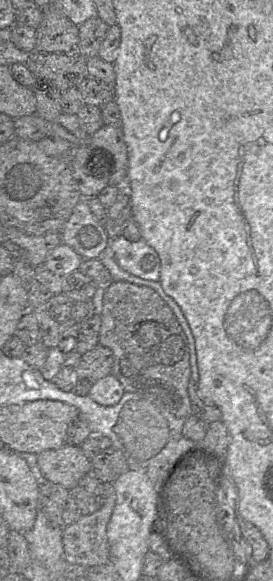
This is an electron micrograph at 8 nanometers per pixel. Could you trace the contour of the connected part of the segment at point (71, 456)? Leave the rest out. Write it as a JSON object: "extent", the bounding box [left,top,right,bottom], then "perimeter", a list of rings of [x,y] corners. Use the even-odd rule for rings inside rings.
{"extent":[37,444,91,490],"perimeter":[[[64,444],[37,454],[37,463],[44,480],[70,490],[91,471],[91,461],[80,446]]]}

